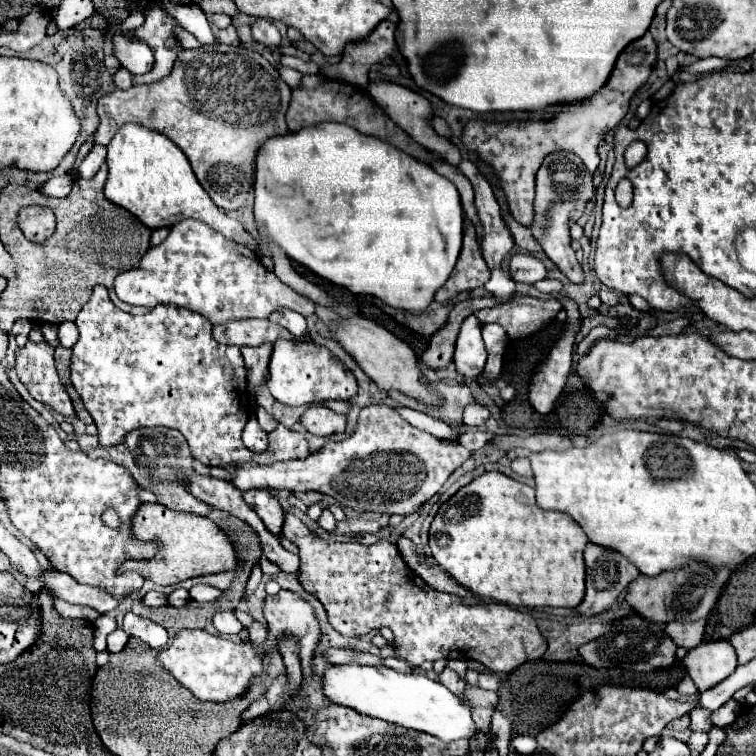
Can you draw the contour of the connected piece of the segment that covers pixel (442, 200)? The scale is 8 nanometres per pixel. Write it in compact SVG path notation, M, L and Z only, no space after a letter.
M321 123L313 127L303 127L297 133L289 133L285 137L271 137L263 143L263 147L257 153L257 165L255 165L255 221L259 227L259 241L257 241L259 255L267 255L271 247L277 245L289 259L297 261L299 265L305 265L315 275L339 287L345 287L351 293L373 295L395 309L405 309L411 313L421 313L429 307L437 289L441 289L449 279L449 275L453 273L463 243L461 197L449 179L441 177L433 167L399 151L391 143L385 143L383 139L375 139L371 135L361 135L353 127L339 125L339 123Z

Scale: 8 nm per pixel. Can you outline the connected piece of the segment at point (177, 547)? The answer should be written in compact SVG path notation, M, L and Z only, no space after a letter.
M143 503L137 515L133 517L133 535L143 541L157 541L159 553L149 561L123 563L117 571L118 574L132 570L145 579L155 581L157 585L175 585L177 581L185 581L189 577L235 571L237 567L237 553L233 543L229 541L227 533L221 527L217 527L209 517L173 511L159 503Z

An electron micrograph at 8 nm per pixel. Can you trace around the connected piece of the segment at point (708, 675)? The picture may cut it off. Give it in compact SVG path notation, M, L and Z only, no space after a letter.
M713 641L691 649L679 663L687 669L699 693L703 693L725 681L735 671L737 655L727 641Z

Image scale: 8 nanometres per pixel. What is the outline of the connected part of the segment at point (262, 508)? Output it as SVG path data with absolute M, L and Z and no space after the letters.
M249 489L243 493L245 503L263 519L265 527L271 533L279 533L283 525L283 509L279 501L267 489Z

